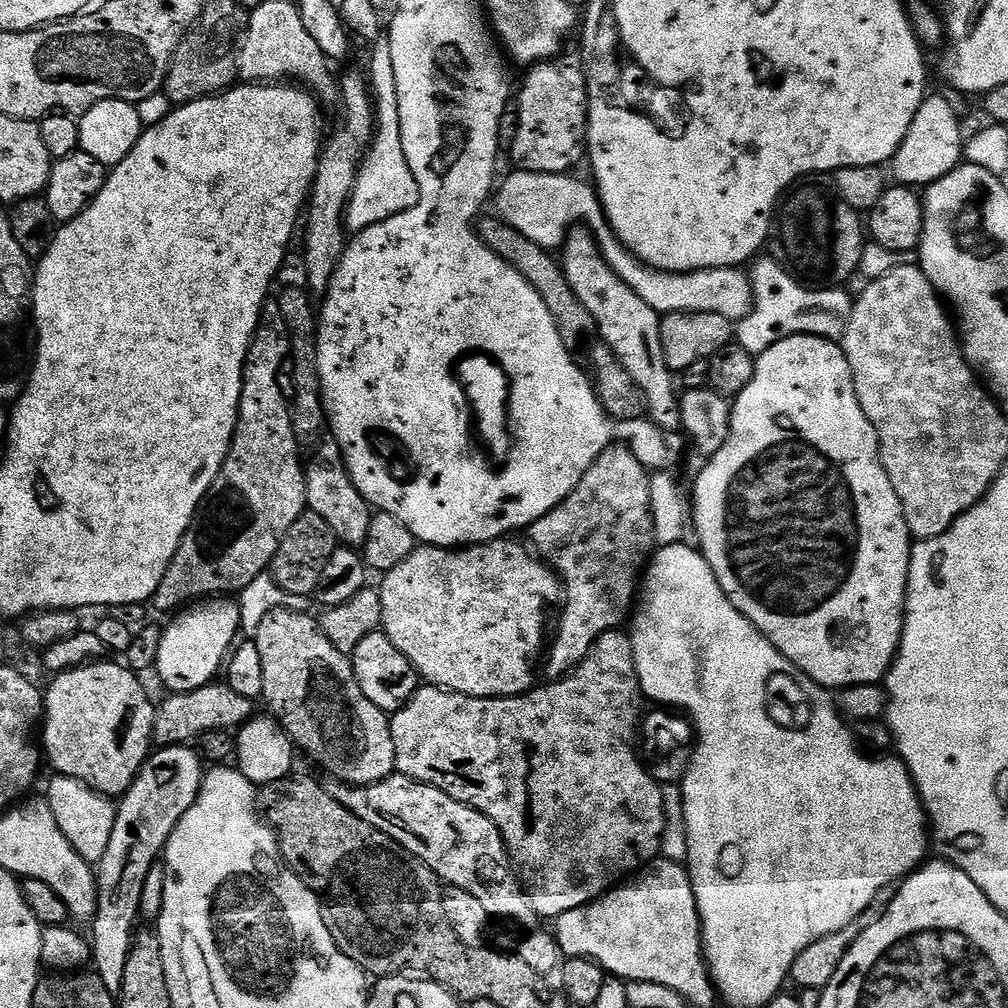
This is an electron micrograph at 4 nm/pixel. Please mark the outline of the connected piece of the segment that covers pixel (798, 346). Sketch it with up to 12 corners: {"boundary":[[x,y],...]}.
{"boundary":[[837,341],[756,356],[690,494],[829,690],[896,661],[914,537]]}

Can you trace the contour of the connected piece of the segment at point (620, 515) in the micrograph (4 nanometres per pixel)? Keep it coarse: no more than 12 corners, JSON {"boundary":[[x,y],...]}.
{"boundary":[[607,448],[526,529],[560,577],[549,677],[629,619],[657,547],[648,469]]}

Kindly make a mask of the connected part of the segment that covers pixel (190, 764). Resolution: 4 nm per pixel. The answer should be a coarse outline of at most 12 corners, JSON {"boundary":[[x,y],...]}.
{"boundary":[[153,751],[96,872],[90,964],[124,981],[143,886],[196,804],[205,761]]}

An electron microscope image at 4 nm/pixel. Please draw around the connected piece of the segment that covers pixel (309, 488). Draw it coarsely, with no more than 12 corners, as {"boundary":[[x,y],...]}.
{"boundary":[[335,440],[304,469],[308,508],[343,547],[363,549],[374,515]]}

